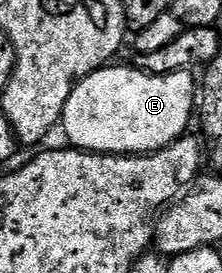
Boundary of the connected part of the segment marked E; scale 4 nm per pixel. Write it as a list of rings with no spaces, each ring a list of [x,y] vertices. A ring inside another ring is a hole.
[[[109,65],[102,67],[100,70],[88,75],[83,81],[76,84],[76,87],[70,93],[70,101],[66,101],[66,109],[62,120],[62,131],[68,134],[68,139],[73,148],[89,153],[103,153],[105,155],[151,155],[153,151],[161,151],[163,147],[169,147],[171,143],[175,143],[177,139],[185,138],[188,122],[193,122],[194,108],[198,103],[198,83],[191,71],[179,71],[178,73],[170,73],[169,75],[149,75],[147,71],[133,69],[128,67],[116,67],[117,65]]]

